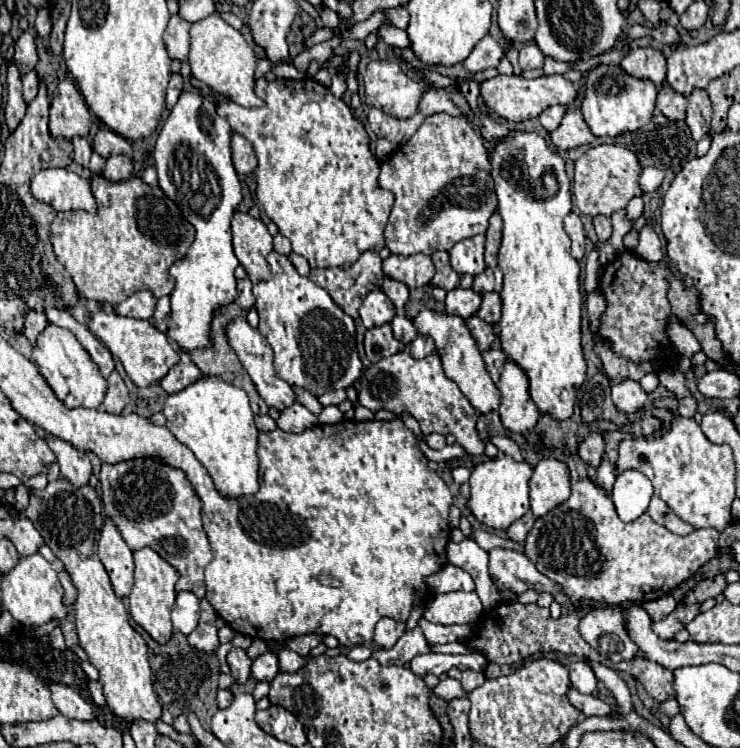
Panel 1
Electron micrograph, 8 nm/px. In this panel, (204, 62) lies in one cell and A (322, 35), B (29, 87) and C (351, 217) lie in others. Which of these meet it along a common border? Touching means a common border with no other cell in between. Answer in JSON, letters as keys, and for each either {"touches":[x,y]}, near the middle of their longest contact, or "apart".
{"A":"apart","B":"apart","C":{"touches":[256,96]}}

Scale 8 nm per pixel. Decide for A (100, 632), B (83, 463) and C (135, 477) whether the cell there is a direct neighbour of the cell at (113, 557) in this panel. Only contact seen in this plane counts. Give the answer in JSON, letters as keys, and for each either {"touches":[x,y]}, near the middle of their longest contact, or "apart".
{"A":{"touches":[104,565]},"B":"apart","C":{"touches":[119,533]}}

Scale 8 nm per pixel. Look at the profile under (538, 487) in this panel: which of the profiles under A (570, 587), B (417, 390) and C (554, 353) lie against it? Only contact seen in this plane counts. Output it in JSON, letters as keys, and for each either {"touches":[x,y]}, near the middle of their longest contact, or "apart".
{"A":{"touches":[558,505]},"B":"apart","C":"apart"}

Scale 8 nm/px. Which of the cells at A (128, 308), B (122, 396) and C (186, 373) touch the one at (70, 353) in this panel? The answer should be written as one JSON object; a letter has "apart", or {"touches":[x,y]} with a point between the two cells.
{"A":"apart","B":{"touches":[104,393]},"C":"apart"}

